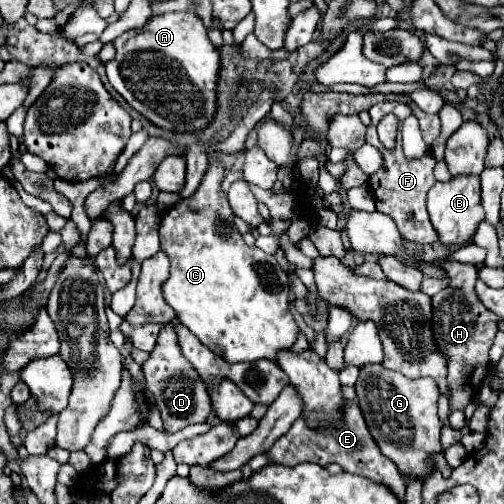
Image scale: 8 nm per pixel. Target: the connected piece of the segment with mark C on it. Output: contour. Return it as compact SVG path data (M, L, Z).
M208 151L208 157L210 157L210 167L208 167L208 171L204 173L202 183L200 183L200 187L196 189L196 193L190 195L190 199L180 199L174 207L170 207L170 209L162 215L162 221L160 221L160 245L162 245L162 251L164 251L164 253L168 255L168 259L170 259L170 277L164 281L162 293L164 293L166 303L178 313L178 319L180 319L206 347L210 347L214 353L222 355L228 363L240 363L240 361L252 363L252 361L262 359L262 357L274 361L274 359L276 359L276 353L278 353L280 349L290 349L290 347L294 345L294 341L296 341L296 335L298 335L298 325L296 325L296 321L292 319L292 315L290 315L290 311L288 311L288 277L286 277L286 273L280 269L280 265L274 261L272 255L264 253L262 249L258 249L258 247L254 247L254 245L250 247L250 245L244 243L240 231L238 231L236 225L234 225L234 213L232 213L230 203L228 203L228 197L226 197L226 193L222 191L224 165L222 165L222 161L218 159L218 151Z

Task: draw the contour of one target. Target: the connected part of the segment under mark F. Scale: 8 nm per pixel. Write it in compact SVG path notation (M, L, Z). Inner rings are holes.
M382 101L382 103L376 103L370 107L370 117L372 117L372 123L368 127L368 133L366 133L366 143L378 147L382 153L384 153L384 165L380 171L376 171L374 175L370 175L368 183L372 187L372 193L374 193L374 199L376 199L376 209L380 213L386 213L394 219L396 227L400 229L400 235L406 239L406 241L412 241L412 243L436 243L438 241L438 233L434 231L432 223L430 223L430 217L428 217L428 211L426 211L426 193L428 189L436 183L434 179L434 165L436 165L436 159L434 155L424 155L420 159L414 159L414 161L408 161L404 155L402 155L402 136L398 133L396 139L396 145L392 151L388 151L378 135L376 135L376 125L378 121L386 115L386 113L394 113L400 124L408 117L412 115L410 107L406 103L400 103L400 101Z

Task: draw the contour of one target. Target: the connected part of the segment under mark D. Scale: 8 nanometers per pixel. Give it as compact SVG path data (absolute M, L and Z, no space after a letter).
M164 325L158 337L156 349L150 353L150 359L142 365L144 377L146 377L146 387L156 399L156 407L162 413L164 429L166 431L178 431L184 429L186 425L192 423L204 423L212 411L210 407L210 397L206 395L206 387L200 379L200 375L190 367L190 363L182 357L180 347L176 343L176 333L172 325Z

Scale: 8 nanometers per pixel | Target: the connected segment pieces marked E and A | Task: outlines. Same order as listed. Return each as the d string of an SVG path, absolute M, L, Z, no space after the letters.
M342 399L342 407L338 409L338 415L340 417L336 421L328 421L328 425L320 425L316 429L312 429L306 423L304 415L298 417L294 425L288 429L288 433L282 435L282 439L278 439L278 443L274 443L270 451L266 451L266 457L272 463L282 463L290 467L304 461L312 461L322 467L328 463L338 463L346 473L356 473L374 483L386 485L404 503L406 499L404 477L398 471L398 467L394 467L394 463L390 463L390 459L386 459L382 451L378 451L378 443L374 443L374 437L366 427L366 421L362 417L362 411L358 409L358 403L352 399Z
M182 11L152 15L142 29L122 33L112 45L116 57L106 63L108 81L146 119L170 131L194 131L210 123L220 57L196 15Z

